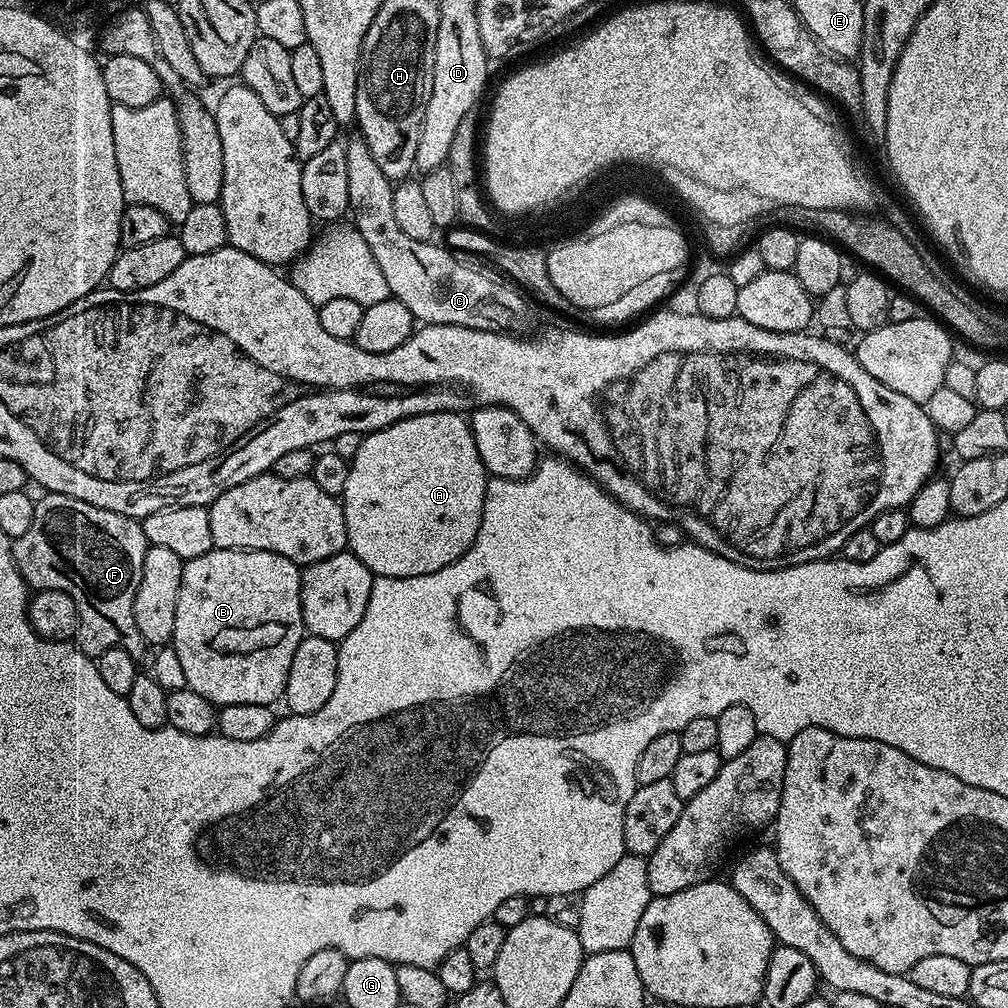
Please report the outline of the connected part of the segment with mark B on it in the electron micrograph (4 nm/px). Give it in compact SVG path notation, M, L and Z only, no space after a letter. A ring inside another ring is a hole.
M213 547L211 552L185 560L170 647L182 661L188 687L215 706L242 702L272 706L283 697L294 650L298 650L306 635L300 601L301 571L301 565L282 558L277 552L249 552L238 548Z

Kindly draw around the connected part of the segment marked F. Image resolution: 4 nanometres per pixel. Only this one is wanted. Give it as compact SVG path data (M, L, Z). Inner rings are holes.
M49 492L41 497L36 500L30 530L26 530L26 534L12 545L12 557L22 578L29 589L57 588L74 598L80 619L74 640L87 656L95 658L111 648L121 648L137 662L143 661L146 645L142 634L138 634L138 625L134 623L134 594L138 594L138 582L142 582L142 558L146 558L146 550L150 547L143 523L114 510L90 506L90 502L82 502L66 494Z

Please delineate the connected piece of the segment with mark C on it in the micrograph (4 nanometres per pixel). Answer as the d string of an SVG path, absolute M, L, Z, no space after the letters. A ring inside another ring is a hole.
M353 135L352 141L344 144L346 150L346 186L350 190L350 202L348 210L350 213L351 227L362 234L366 246L370 246L370 254L374 254L374 262L382 269L386 278L391 299L400 300L406 310L421 325L445 324L446 326L466 326L474 330L486 330L487 332L507 332L509 334L519 333L520 328L528 324L528 304L525 293L509 282L495 270L485 270L483 267L471 268L459 255L453 254L447 247L439 248L432 240L419 240L410 238L398 227L398 221L394 218L394 187L393 181L382 174L378 167L378 161L374 154L370 154L370 146L366 146L363 136Z

